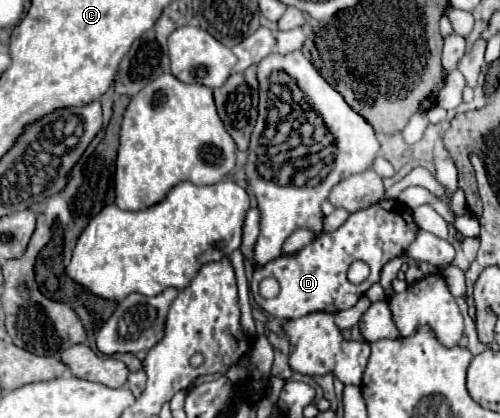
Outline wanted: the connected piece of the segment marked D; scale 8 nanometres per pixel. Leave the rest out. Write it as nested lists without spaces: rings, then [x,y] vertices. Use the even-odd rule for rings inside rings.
[[[383,199],[377,205],[351,213],[337,231],[321,233],[317,239],[313,239],[311,245],[307,245],[299,253],[277,257],[269,261],[267,267],[263,265],[261,269],[255,269],[251,279],[251,293],[261,309],[283,321],[303,317],[313,311],[337,313],[341,309],[349,309],[361,299],[361,295],[365,295],[365,291],[373,283],[379,281],[383,265],[395,257],[401,257],[415,237],[417,225],[411,211],[403,205],[399,207],[391,199]],[[355,259],[363,259],[371,267],[369,277],[359,285],[353,285],[347,279],[347,269]],[[265,277],[275,277],[281,285],[281,291],[275,299],[263,299],[259,295],[259,281]]]

